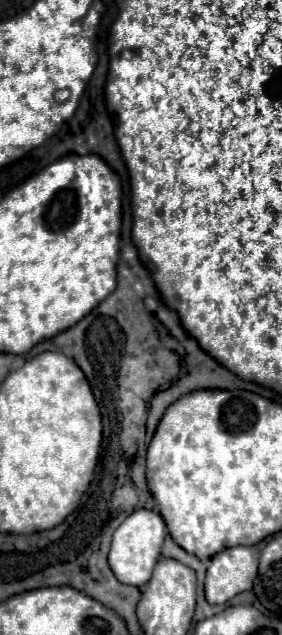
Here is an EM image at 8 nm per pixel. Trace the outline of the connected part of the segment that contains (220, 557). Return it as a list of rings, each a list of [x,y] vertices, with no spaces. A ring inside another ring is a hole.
[[[236,546],[216,554],[206,574],[206,600],[224,604],[240,592],[252,590],[258,574],[258,546]]]

